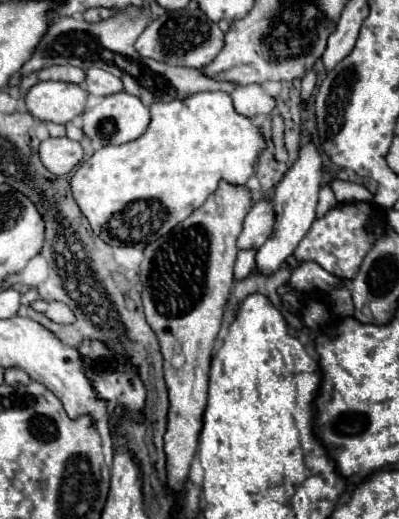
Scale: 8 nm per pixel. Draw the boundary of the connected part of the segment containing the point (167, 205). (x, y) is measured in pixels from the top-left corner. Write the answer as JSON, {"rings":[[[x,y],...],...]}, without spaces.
{"rings":[[[197,93],[185,101],[169,101],[151,105],[151,123],[147,131],[123,145],[107,145],[95,151],[85,163],[79,165],[71,179],[73,197],[87,217],[93,233],[109,245],[135,245],[153,243],[157,237],[169,233],[175,225],[185,221],[205,199],[217,189],[219,179],[227,179],[235,185],[245,185],[255,171],[255,161],[265,149],[263,135],[257,123],[249,117],[241,117],[233,109],[229,93]]]}

